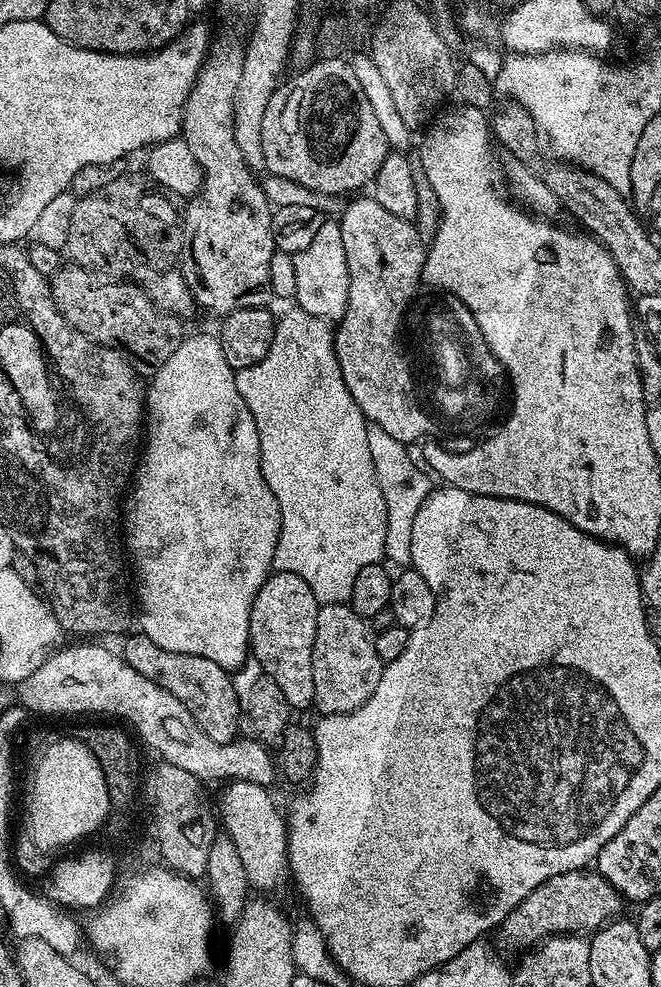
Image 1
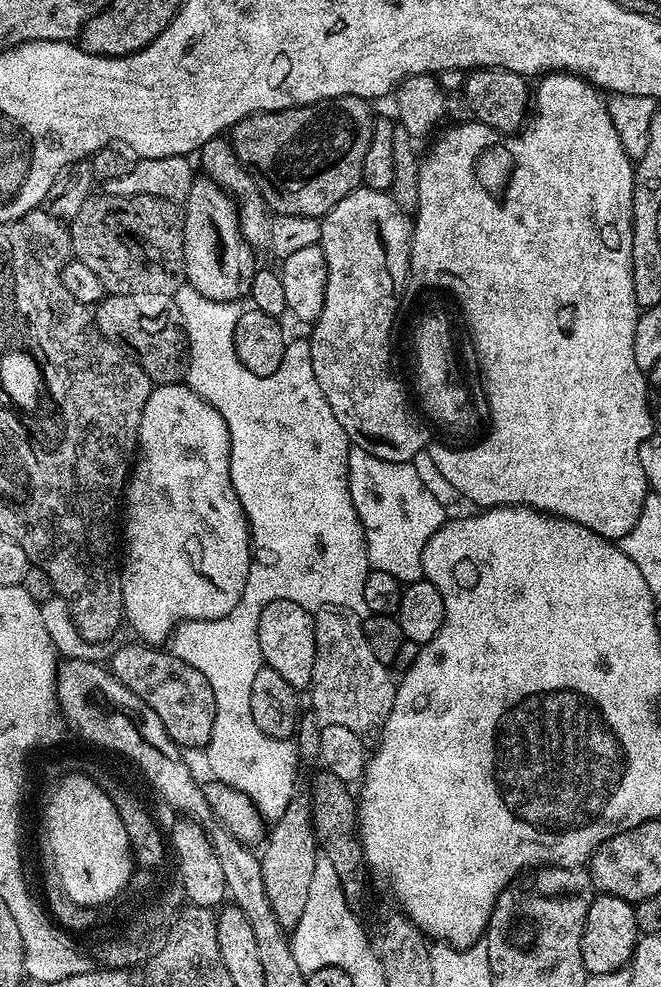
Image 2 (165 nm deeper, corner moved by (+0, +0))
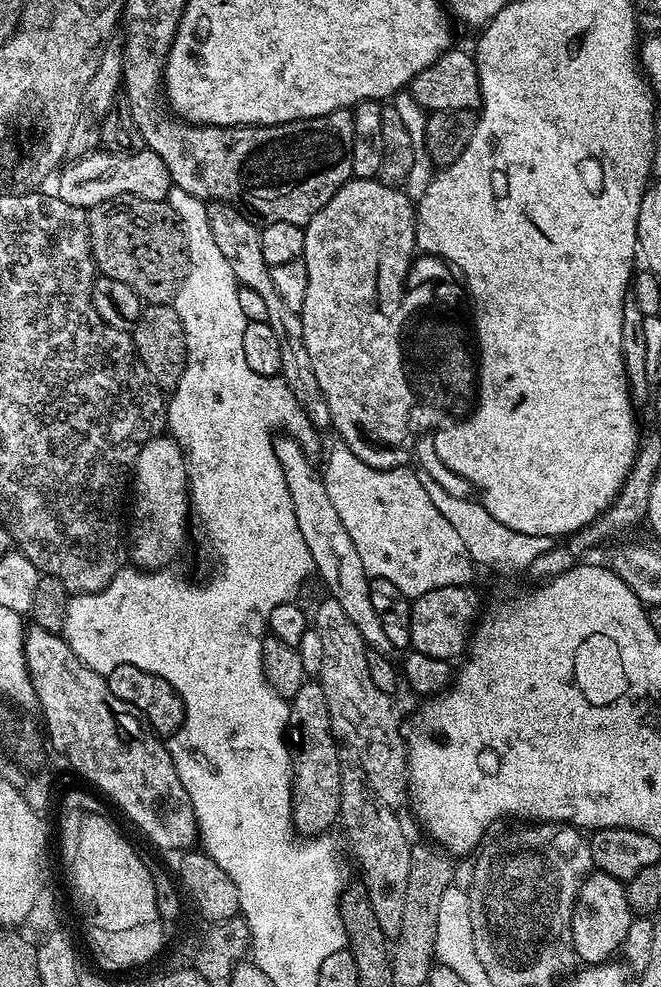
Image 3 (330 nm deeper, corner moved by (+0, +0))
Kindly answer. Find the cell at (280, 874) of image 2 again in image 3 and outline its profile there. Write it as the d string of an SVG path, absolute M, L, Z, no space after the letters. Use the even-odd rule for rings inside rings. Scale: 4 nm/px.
M312 678L300 687L298 694L290 697L288 705L288 747L292 757L292 827L304 838L316 838L332 823L336 824L339 810L339 752L337 737L332 731L332 720L328 717L326 694L319 679Z

